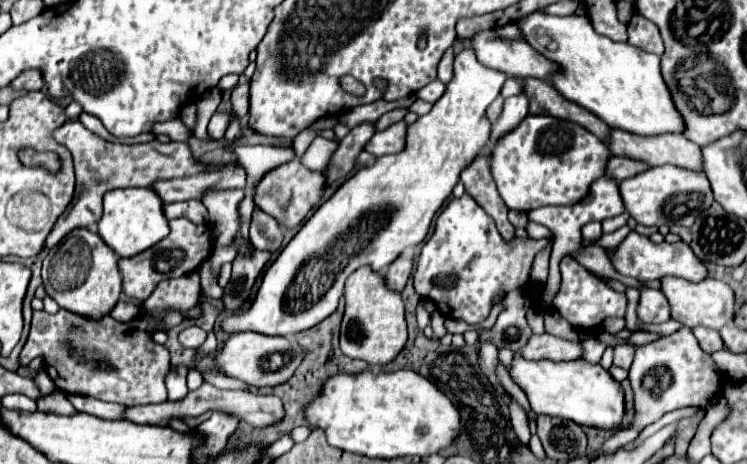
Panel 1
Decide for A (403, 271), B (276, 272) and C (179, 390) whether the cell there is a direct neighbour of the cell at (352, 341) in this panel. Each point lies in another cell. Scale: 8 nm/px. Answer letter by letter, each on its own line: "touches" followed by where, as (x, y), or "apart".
A: touches (388, 285)
B: touches (358, 269)
C: apart

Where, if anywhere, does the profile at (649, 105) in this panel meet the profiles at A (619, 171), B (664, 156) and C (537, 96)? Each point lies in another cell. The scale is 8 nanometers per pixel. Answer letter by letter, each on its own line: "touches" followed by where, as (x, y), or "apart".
A: apart
B: touches (645, 136)
C: touches (580, 105)

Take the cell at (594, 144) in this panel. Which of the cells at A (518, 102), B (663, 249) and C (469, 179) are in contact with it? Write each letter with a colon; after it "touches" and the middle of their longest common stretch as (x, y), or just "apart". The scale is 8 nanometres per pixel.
A: touches (506, 133)
B: apart
C: touches (494, 182)

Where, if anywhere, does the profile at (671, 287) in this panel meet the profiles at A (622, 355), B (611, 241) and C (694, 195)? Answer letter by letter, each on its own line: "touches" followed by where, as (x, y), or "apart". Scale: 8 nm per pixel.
A: apart
B: apart
C: apart

